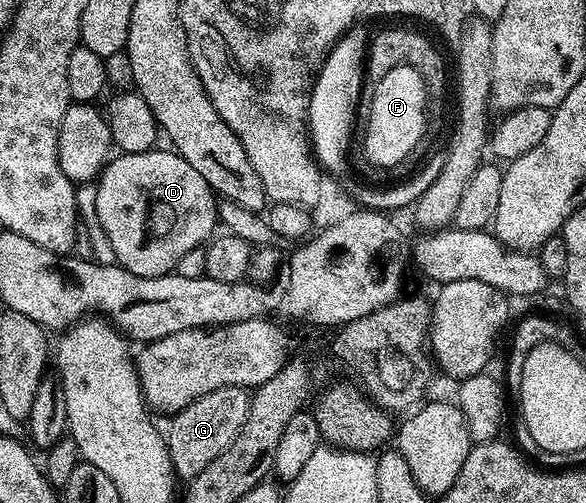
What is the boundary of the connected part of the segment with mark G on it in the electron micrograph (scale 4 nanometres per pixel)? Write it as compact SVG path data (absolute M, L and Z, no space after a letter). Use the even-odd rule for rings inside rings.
M231 386L210 392L209 395L196 399L189 407L172 416L171 427L165 437L167 450L170 453L171 465L176 474L184 480L191 480L208 466L238 435L240 427L247 418L247 409L250 405L249 395L246 390Z

